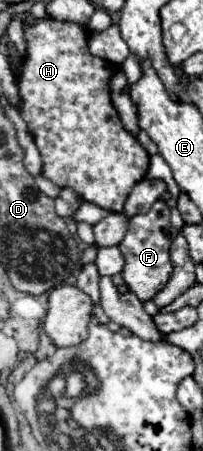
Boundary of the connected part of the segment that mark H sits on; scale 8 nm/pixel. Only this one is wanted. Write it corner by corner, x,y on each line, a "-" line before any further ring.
27,17
25,39
27,39
27,57
23,61
21,73
17,77
19,93
23,97
21,117
25,119
35,145
43,159
43,175
57,183
59,187
71,187
89,203
95,203
107,211
121,213
127,193
133,189
137,181
141,181
149,167
149,153
141,147
135,135
123,129
121,119
111,103
109,79
113,69
107,61
89,53
87,41
89,33
75,25
63,23
55,19
35,21

